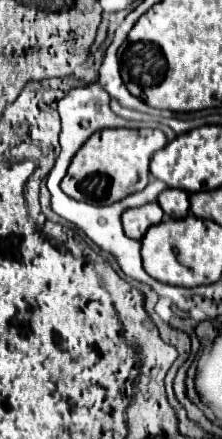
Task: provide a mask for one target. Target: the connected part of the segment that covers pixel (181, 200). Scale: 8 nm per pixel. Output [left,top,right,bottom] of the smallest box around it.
[158,189,190,219]

